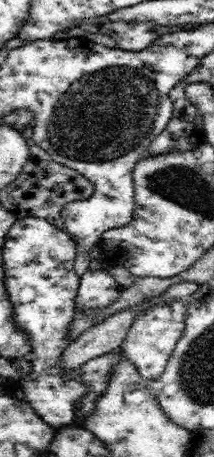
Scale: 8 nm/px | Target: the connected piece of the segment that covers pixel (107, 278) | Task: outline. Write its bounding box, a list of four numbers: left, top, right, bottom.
[75,268,122,312]

